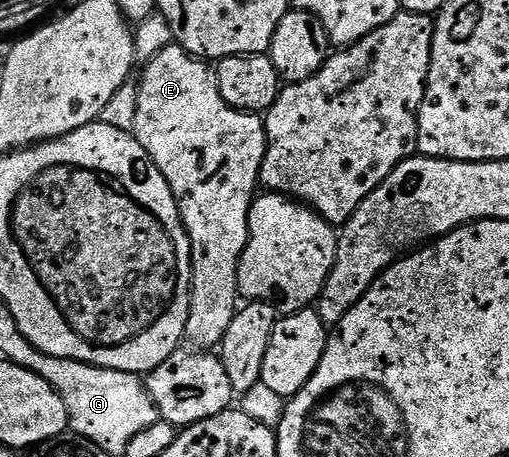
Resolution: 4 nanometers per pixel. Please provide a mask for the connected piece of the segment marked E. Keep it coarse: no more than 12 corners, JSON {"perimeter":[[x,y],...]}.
{"perimeter":[[181,46],[142,70],[133,134],[191,246],[185,339],[222,344],[267,152]]}

